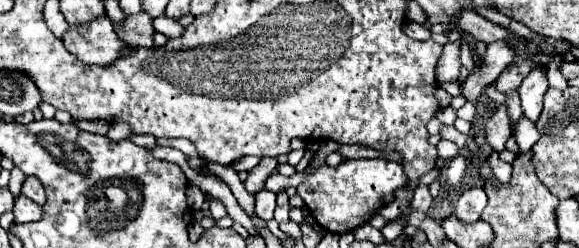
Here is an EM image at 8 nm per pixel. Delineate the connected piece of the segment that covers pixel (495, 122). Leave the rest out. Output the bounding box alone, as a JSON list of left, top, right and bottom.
[486,104,512,152]

